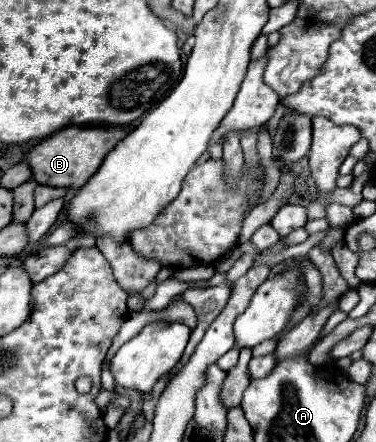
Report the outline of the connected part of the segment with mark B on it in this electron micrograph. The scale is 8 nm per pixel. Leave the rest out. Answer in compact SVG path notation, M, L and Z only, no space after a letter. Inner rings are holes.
M65 127L57 131L57 135L51 135L49 139L43 139L41 143L33 145L27 155L25 163L29 163L33 171L33 179L39 185L49 187L83 187L89 177L99 169L105 155L121 141L129 131L121 127Z

